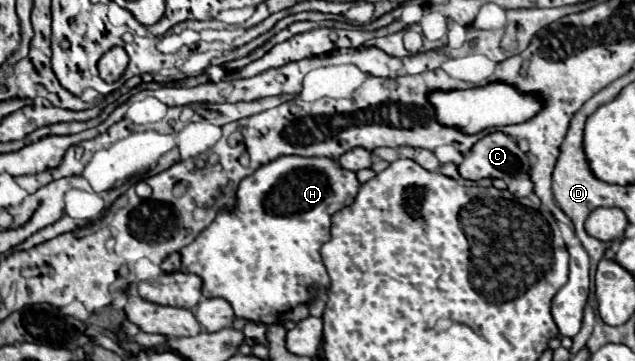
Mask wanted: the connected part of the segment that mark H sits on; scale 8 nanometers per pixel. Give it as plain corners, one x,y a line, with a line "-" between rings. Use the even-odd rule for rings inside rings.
280,156
244,178
238,184
234,206
220,210
216,220
204,228
192,244
180,250
180,270
198,274
204,286
204,298
228,300
238,318
266,326
286,320
300,322
310,316
308,302
316,296
324,296
330,286
320,258
322,244
330,240
330,216
352,204
358,188
360,182
356,174
340,168
332,158

